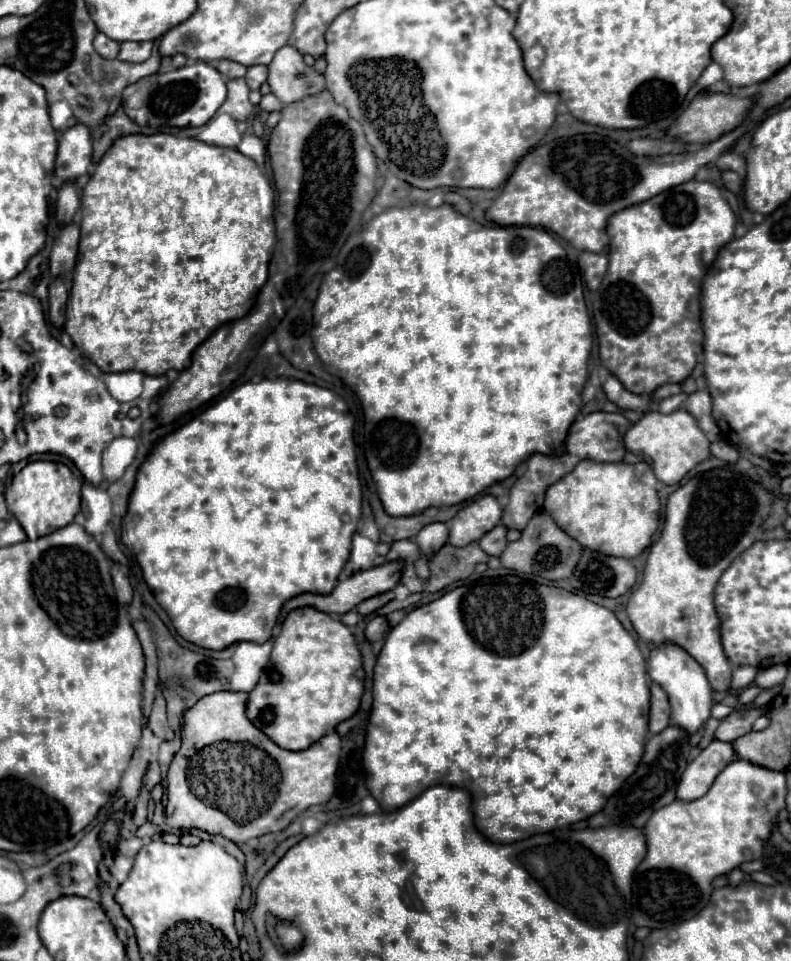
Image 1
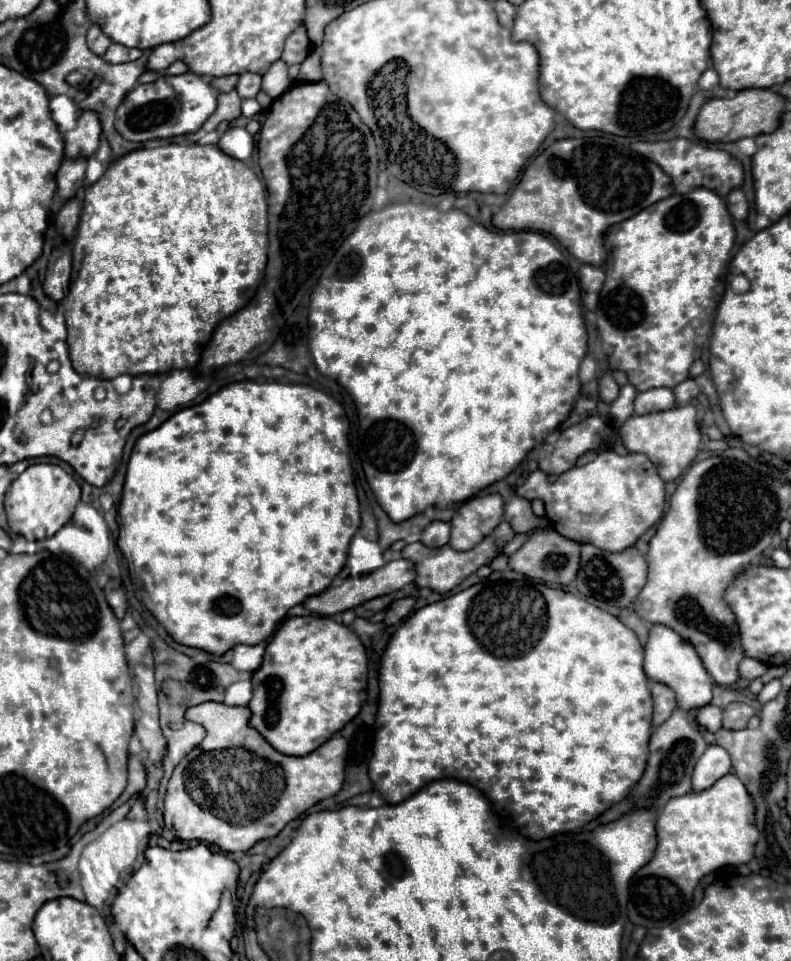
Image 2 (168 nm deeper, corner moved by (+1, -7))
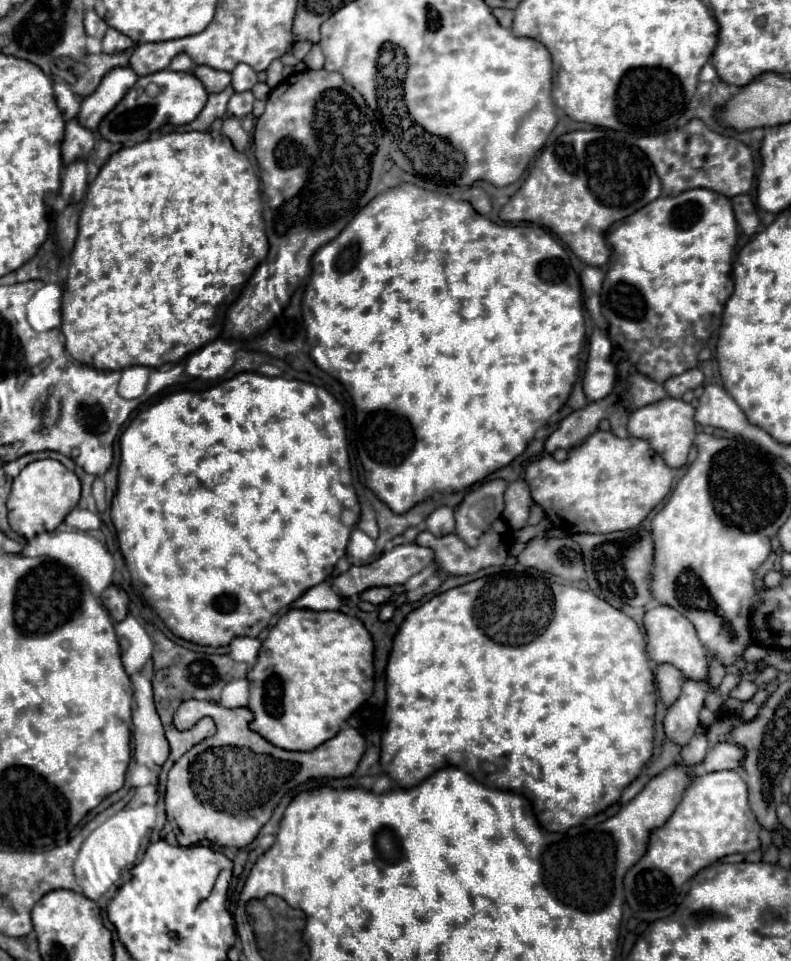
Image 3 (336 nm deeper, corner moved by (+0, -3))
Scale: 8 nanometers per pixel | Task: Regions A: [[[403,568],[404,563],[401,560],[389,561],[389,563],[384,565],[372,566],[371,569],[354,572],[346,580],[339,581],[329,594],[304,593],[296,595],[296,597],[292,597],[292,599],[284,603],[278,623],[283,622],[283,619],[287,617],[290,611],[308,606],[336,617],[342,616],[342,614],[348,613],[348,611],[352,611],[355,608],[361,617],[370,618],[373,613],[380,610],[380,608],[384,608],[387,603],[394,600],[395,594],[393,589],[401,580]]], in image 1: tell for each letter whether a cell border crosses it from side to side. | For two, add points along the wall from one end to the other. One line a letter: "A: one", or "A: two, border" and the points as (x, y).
A: two, border (392, 590), (386, 590), (370, 596), (354, 607)

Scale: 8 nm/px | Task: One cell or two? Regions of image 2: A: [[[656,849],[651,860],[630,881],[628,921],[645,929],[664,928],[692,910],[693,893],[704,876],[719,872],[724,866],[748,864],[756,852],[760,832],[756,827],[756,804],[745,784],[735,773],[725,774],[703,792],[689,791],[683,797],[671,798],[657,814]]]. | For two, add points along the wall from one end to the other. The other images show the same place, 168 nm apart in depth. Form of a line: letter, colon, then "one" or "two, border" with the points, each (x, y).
A: one

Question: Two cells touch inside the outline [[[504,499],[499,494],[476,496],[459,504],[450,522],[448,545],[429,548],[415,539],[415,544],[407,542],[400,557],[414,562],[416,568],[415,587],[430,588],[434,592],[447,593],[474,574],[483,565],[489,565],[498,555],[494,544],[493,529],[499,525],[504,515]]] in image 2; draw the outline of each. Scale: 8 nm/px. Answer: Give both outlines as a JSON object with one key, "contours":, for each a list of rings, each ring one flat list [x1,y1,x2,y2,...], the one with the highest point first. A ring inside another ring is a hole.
{"contours":[[[493,493,459,504,450,522,448,545,457,551,474,549,501,523,504,503,501,495]],[[487,536,483,541,474,546,474,549,466,551,457,551,449,545,429,548,415,539,415,544,411,541,407,542,405,548,400,553,400,557,414,562,416,568,416,580,414,580,415,587,430,588,434,592,447,593,461,584,463,580,474,574,477,569,483,565,489,565,493,559,498,555,494,544,493,537]]]}

